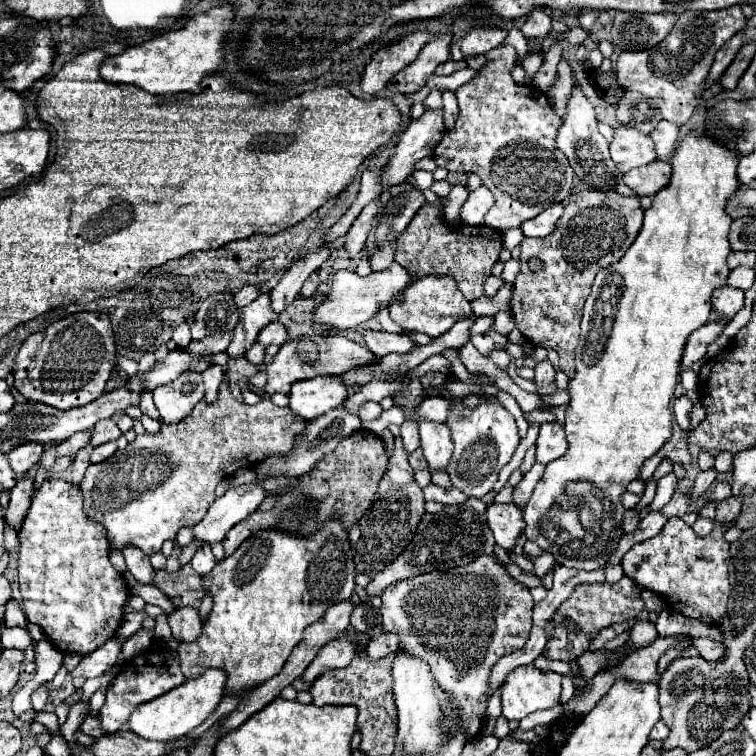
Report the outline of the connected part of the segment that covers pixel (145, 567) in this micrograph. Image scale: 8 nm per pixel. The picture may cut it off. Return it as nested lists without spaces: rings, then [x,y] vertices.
[[[125,548],[123,550],[125,556],[125,564],[127,564],[127,572],[139,582],[139,584],[153,584],[155,578],[155,570],[149,562],[149,556],[139,552],[139,548]]]

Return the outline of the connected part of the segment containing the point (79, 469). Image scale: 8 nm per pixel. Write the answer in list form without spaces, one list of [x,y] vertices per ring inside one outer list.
[[[83,448],[83,450],[77,452],[77,456],[75,456],[73,464],[71,464],[71,480],[73,480],[73,484],[79,484],[83,480],[85,470],[91,464],[89,462],[89,452],[91,452],[91,448]]]

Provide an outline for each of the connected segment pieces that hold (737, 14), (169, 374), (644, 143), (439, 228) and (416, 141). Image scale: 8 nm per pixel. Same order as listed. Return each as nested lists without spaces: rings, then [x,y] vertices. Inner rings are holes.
[[[739,6],[713,12],[683,12],[673,26],[673,32],[657,44],[653,50],[641,52],[621,52],[617,60],[617,84],[621,88],[631,88],[647,98],[655,100],[665,120],[681,126],[685,124],[693,110],[701,102],[703,84],[707,72],[713,64],[715,52],[741,28],[745,26],[745,16]]]
[[[173,350],[163,360],[157,360],[157,364],[143,372],[135,374],[135,378],[145,386],[145,390],[153,392],[155,388],[169,384],[183,372],[205,372],[213,364],[211,356],[191,356],[185,350]]]
[[[615,124],[613,130],[615,134],[613,140],[609,142],[609,154],[621,174],[657,160],[651,136],[641,134],[631,124]]]
[[[425,204],[405,232],[397,238],[395,262],[407,268],[413,276],[451,276],[467,300],[483,296],[483,284],[491,274],[493,264],[499,260],[503,236],[489,226],[447,226],[441,222],[443,206]]]
[[[427,110],[419,120],[411,122],[407,130],[401,134],[393,156],[383,168],[381,192],[389,190],[391,186],[403,184],[411,176],[413,166],[421,158],[433,154],[443,132],[445,132],[445,126],[443,126],[441,110]]]

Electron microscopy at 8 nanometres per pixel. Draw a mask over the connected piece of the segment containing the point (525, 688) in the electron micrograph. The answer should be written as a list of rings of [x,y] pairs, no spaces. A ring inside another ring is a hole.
[[[525,664],[507,674],[501,686],[501,706],[507,720],[523,720],[527,714],[559,704],[561,674],[543,672]]]

